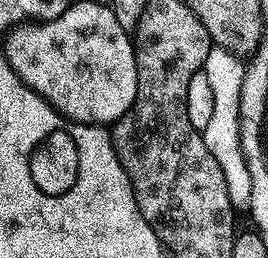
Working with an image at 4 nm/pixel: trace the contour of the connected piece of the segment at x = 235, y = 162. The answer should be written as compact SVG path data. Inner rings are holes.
M214 45L202 70L206 81L210 81L210 89L214 92L214 114L210 116L210 122L202 133L204 144L206 149L210 149L210 157L218 161L218 169L222 169L222 177L226 179L226 193L233 208L247 208L252 201L252 178L240 140L240 94L246 67L237 56Z

